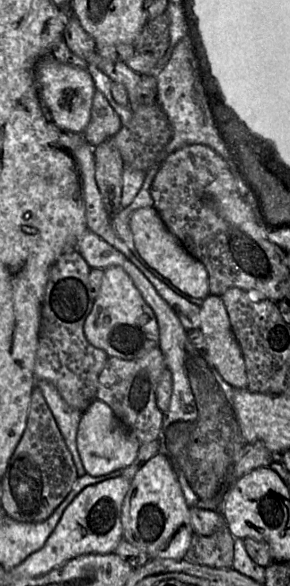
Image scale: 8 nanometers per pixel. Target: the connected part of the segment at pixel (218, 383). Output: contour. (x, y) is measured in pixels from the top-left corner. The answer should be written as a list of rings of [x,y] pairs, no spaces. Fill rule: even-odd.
[[[90,230],[80,237],[76,250],[91,269],[123,268],[153,310],[159,328],[159,348],[173,383],[169,408],[164,413],[158,437],[159,452],[170,460],[189,507],[222,514],[226,493],[235,481],[234,466],[246,444],[233,403],[234,388],[222,378],[205,351],[192,345],[174,310],[124,254]]]

